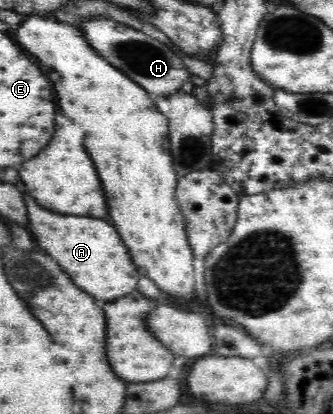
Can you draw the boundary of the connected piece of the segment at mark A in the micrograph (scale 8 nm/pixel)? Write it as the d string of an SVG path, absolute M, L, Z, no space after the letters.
M24 195L24 203L28 207L30 231L40 249L58 261L80 289L96 299L114 301L118 297L124 298L138 287L140 275L134 271L134 263L130 263L130 253L126 247L122 247L114 227L110 227L106 221L80 215L54 215L52 211L38 207L30 195Z

